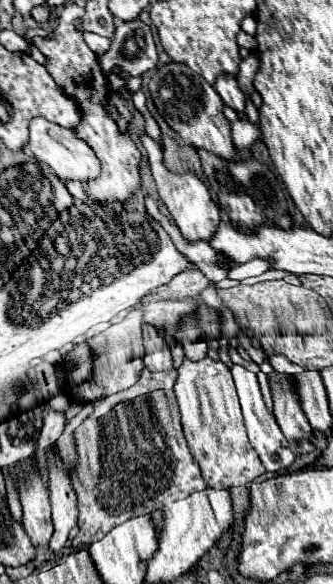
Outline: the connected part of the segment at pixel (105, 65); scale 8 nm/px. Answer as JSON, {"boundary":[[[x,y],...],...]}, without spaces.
{"boundary":[[[141,19],[133,21],[117,21],[115,35],[111,39],[111,47],[99,57],[99,65],[103,73],[111,73],[115,65],[119,65],[131,77],[147,73],[157,65],[157,49],[153,41],[151,27]]]}

